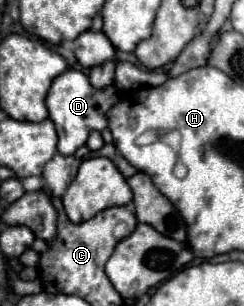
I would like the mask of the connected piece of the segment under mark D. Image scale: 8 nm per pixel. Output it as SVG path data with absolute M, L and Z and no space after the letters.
M65 70L63 74L59 74L49 92L47 92L47 110L49 110L49 118L53 120L57 134L59 134L59 144L57 150L63 156L71 156L79 146L83 146L89 138L91 130L101 132L107 122L105 122L105 112L119 100L119 90L115 86L107 86L107 88L95 88L87 74L81 70Z

